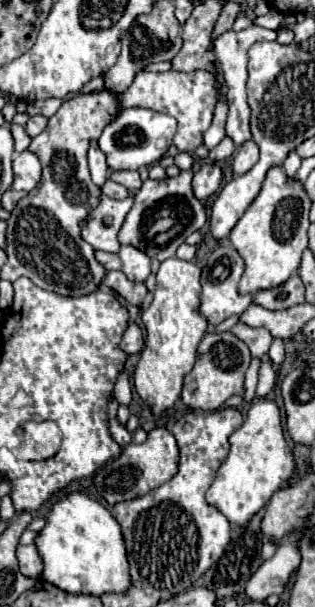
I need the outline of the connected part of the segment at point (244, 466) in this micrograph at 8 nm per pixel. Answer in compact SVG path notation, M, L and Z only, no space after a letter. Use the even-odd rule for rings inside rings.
M256 398L244 424L230 436L230 452L206 492L206 502L216 506L232 524L246 524L270 496L294 474L294 458L282 434L282 414L274 400Z

